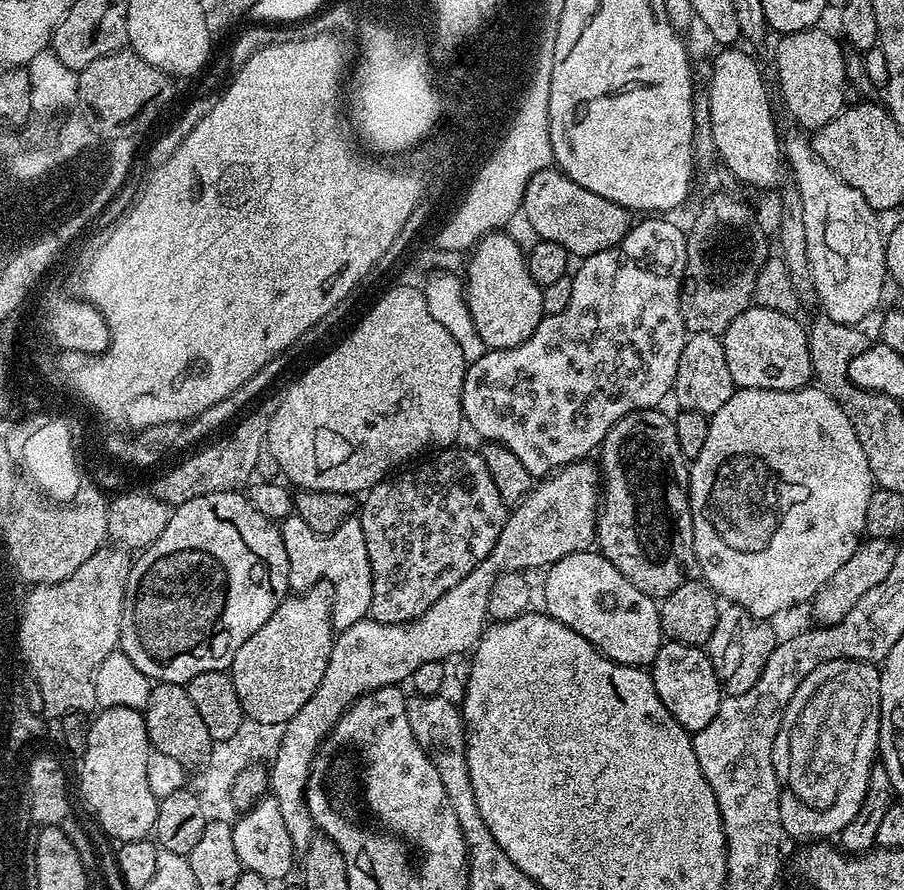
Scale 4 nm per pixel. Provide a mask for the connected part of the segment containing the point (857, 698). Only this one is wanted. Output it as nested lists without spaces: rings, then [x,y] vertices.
[[[835,660],[820,664],[794,690],[794,698],[784,711],[784,717],[780,723],[780,729],[776,735],[776,741],[772,747],[772,757],[774,758],[774,770],[780,783],[780,813],[782,814],[782,826],[789,837],[797,836],[803,842],[816,842],[821,838],[835,837],[841,830],[849,824],[858,814],[858,806],[862,806],[862,798],[866,798],[866,786],[870,782],[870,770],[872,765],[877,763],[878,749],[880,747],[880,681],[876,675],[878,672],[877,665],[872,662],[862,660]]]

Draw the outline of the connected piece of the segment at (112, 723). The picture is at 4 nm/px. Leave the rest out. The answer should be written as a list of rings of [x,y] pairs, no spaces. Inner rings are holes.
[[[106,708],[91,717],[84,754],[78,760],[79,795],[113,841],[142,840],[155,829],[158,799],[147,782],[149,755],[148,731],[137,709]]]

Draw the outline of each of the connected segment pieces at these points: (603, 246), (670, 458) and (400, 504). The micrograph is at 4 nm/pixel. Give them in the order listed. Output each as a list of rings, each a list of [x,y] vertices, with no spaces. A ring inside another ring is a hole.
[[[555,166],[538,170],[530,178],[525,190],[522,216],[528,219],[529,226],[537,232],[535,235],[539,239],[558,242],[558,246],[566,246],[566,250],[577,258],[593,256],[620,244],[634,223],[629,209],[578,186],[578,182]]]
[[[640,408],[636,412],[627,412],[618,422],[614,422],[614,426],[606,434],[604,443],[600,445],[598,449],[598,457],[600,456],[598,471],[602,477],[602,499],[598,504],[595,539],[600,555],[606,557],[626,578],[630,578],[630,582],[634,582],[634,586],[638,586],[638,590],[642,590],[642,594],[651,596],[657,602],[664,600],[670,594],[674,594],[674,590],[678,590],[678,586],[682,586],[684,581],[689,579],[688,567],[693,567],[696,564],[694,522],[692,521],[690,498],[688,497],[688,469],[690,464],[684,459],[682,446],[678,446],[678,434],[672,425],[673,417],[660,411],[664,410]]]
[[[449,446],[437,451],[433,460],[417,468],[409,467],[389,475],[368,489],[363,497],[365,500],[359,505],[358,519],[366,538],[366,554],[372,571],[371,619],[383,624],[404,624],[418,618],[430,610],[450,586],[458,586],[458,582],[462,582],[462,578],[466,578],[466,574],[470,574],[470,570],[477,568],[490,550],[494,550],[508,521],[510,508],[504,503],[483,455],[460,447]]]

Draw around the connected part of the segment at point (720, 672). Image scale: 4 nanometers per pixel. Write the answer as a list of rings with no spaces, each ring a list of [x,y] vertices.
[[[734,603],[721,607],[714,634],[707,642],[706,651],[714,666],[714,674],[718,678],[723,695],[746,694],[746,690],[750,690],[750,686],[758,682],[777,643],[778,633],[772,629],[768,620],[760,620]]]

